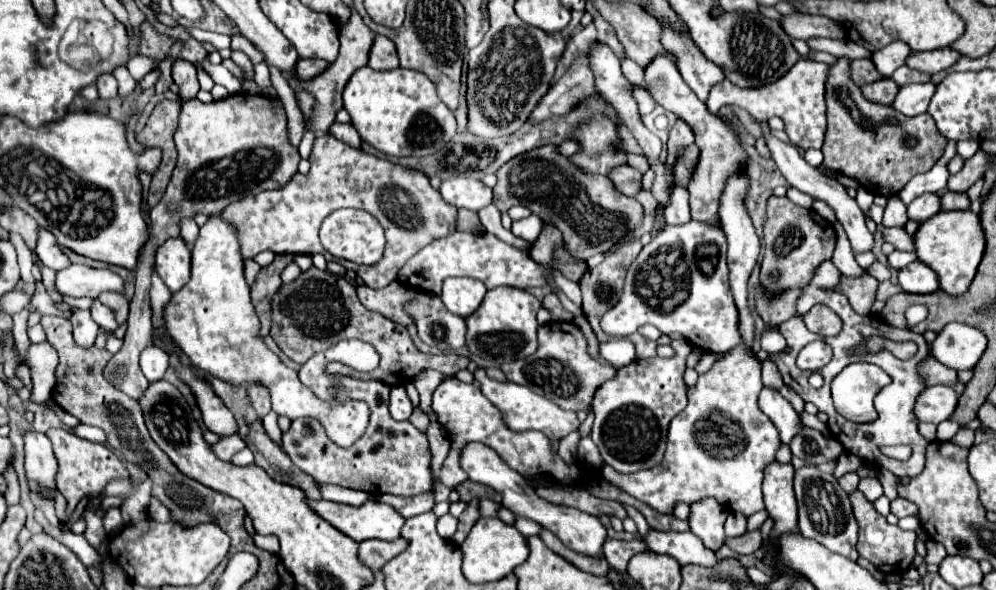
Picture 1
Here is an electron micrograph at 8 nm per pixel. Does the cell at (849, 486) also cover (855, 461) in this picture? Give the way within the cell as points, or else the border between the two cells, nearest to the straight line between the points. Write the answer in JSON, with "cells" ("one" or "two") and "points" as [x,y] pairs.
{"cells":"two","points":[[838,480],[842,478],[844,474],[856,472]]}

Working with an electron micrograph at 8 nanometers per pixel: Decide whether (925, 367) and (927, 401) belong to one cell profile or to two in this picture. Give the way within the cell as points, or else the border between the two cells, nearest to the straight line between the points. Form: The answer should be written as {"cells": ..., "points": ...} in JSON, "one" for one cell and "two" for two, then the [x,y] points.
{"cells":"two","points":[[927,387],[935,385],[946,385],[950,388],[953,388],[959,395]]}

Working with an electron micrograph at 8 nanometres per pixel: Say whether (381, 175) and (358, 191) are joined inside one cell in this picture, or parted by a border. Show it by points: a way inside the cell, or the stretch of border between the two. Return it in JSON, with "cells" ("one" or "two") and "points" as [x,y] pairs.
{"cells":"one","points":[[373,192]]}

